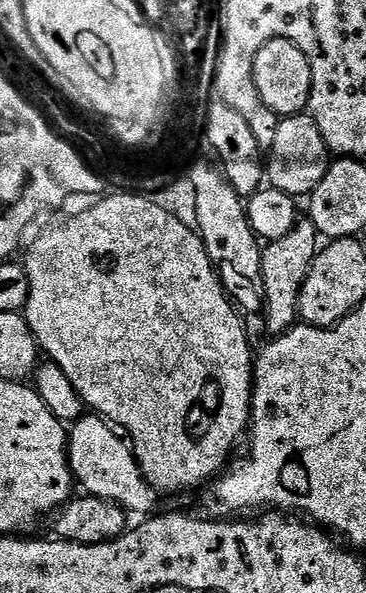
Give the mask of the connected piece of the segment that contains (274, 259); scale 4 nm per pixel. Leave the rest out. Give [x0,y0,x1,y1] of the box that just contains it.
[262,220,320,336]

